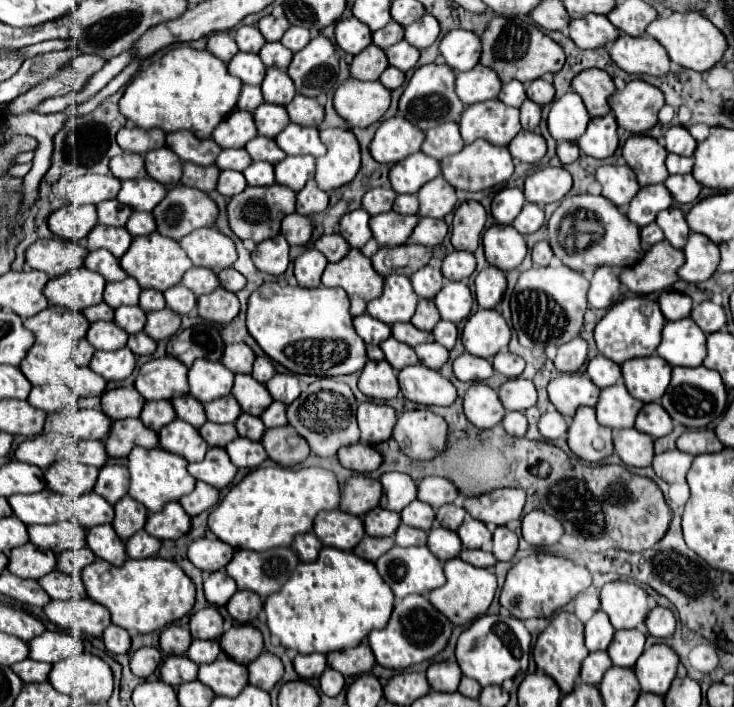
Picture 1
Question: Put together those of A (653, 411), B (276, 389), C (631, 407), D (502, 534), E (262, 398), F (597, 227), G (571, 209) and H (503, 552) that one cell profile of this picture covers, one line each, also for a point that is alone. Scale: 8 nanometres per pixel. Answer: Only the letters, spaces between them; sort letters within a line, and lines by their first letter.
A
B
C
D H
E
F G

